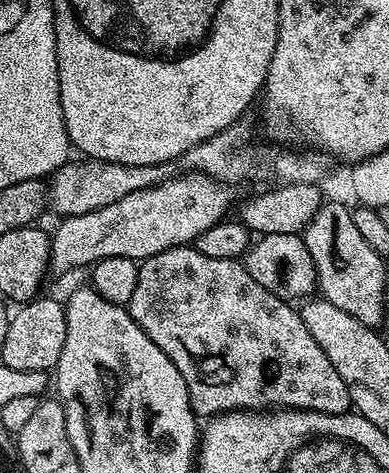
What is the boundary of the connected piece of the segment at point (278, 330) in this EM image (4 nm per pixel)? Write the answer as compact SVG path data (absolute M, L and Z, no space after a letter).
M178 245L174 249L165 249L156 255L146 258L138 267L138 278L136 279L136 292L128 306L130 318L150 336L152 343L172 359L172 363L180 370L186 378L186 386L190 388L190 405L195 414L209 414L211 411L270 411L279 409L311 409L317 413L344 413L351 408L350 389L340 379L336 367L332 367L328 355L320 351L320 343L312 339L308 327L304 327L301 312L291 302L277 297L272 291L260 287L252 275L248 275L245 264L237 260L208 259L208 255L200 255L200 251L190 245Z

